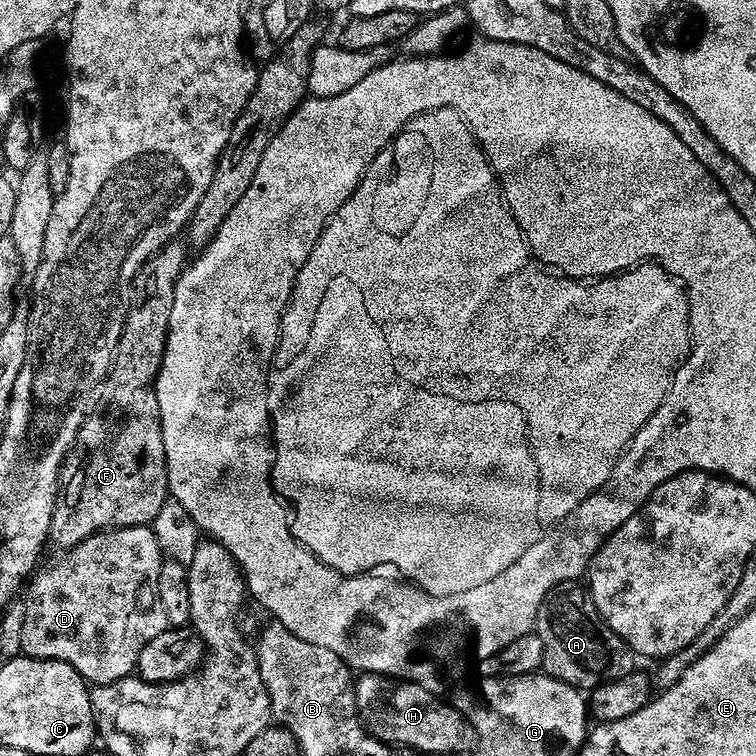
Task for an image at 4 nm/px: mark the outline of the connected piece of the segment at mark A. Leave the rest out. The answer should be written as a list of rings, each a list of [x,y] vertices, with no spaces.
[[[580,582],[559,584],[544,595],[538,606],[535,632],[542,638],[542,662],[540,667],[546,676],[553,676],[555,680],[566,682],[570,686],[581,690],[591,690],[608,680],[617,680],[632,672],[638,663],[638,657],[632,648],[598,614],[592,597],[588,595],[587,587]]]

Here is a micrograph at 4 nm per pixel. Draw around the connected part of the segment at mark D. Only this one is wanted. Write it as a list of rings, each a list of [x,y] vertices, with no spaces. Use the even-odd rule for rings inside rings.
[[[146,524],[110,528],[106,532],[95,532],[61,556],[64,557],[49,568],[41,567],[27,585],[28,596],[23,597],[26,622],[22,622],[21,653],[39,660],[66,662],[92,686],[129,679],[136,671],[142,646],[168,627],[158,598],[158,574],[162,563],[158,538]]]

